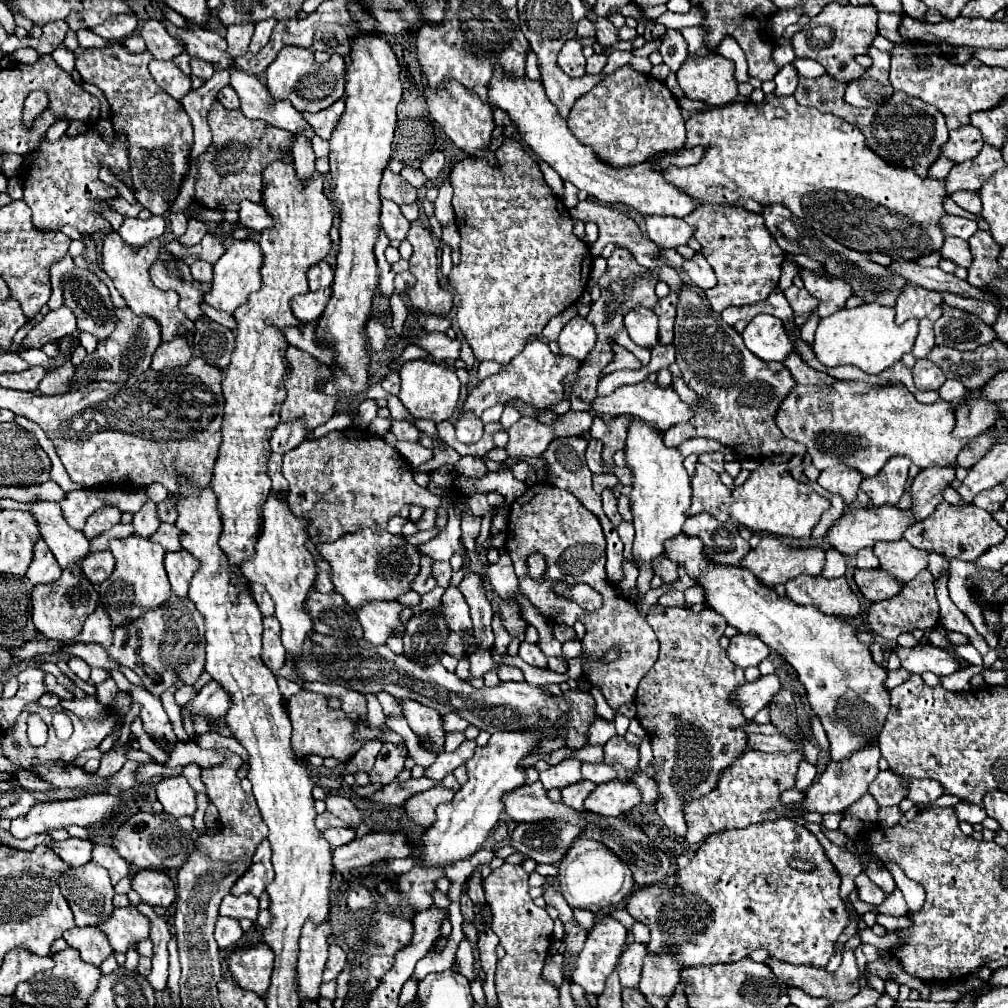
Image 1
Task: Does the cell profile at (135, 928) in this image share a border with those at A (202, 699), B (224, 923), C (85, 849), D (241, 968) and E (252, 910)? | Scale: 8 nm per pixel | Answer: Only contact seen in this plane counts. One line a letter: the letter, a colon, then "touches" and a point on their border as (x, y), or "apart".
A: apart
B: apart
C: apart
D: apart
E: apart

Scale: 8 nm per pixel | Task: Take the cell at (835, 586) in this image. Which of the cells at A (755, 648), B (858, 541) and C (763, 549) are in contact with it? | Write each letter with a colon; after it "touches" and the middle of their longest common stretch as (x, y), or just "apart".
A: apart
B: apart
C: touches (801, 574)

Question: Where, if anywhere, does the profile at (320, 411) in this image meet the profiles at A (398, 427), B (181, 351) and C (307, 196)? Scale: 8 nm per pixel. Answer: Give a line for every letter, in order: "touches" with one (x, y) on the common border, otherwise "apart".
A: apart
B: apart
C: touches (284, 381)

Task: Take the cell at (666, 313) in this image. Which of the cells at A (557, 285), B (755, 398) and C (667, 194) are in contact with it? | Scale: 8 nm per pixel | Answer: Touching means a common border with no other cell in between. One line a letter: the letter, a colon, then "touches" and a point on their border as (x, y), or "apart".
A: apart
B: touches (675, 317)
C: apart

